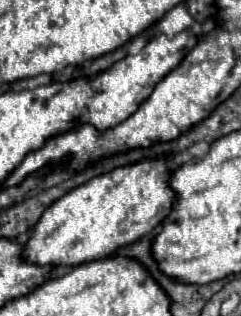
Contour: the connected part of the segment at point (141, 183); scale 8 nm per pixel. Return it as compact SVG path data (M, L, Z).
M155 159L155 161L141 161L137 165L119 167L111 173L99 175L91 179L89 183L83 183L63 195L59 201L55 201L41 219L31 229L27 241L23 243L25 249L25 261L33 265L51 265L51 267L77 267L83 263L103 261L109 255L113 255L117 249L131 245L139 241L143 235L155 231L163 217L171 211L173 203L173 191L167 185L169 171L167 171L167 159Z

